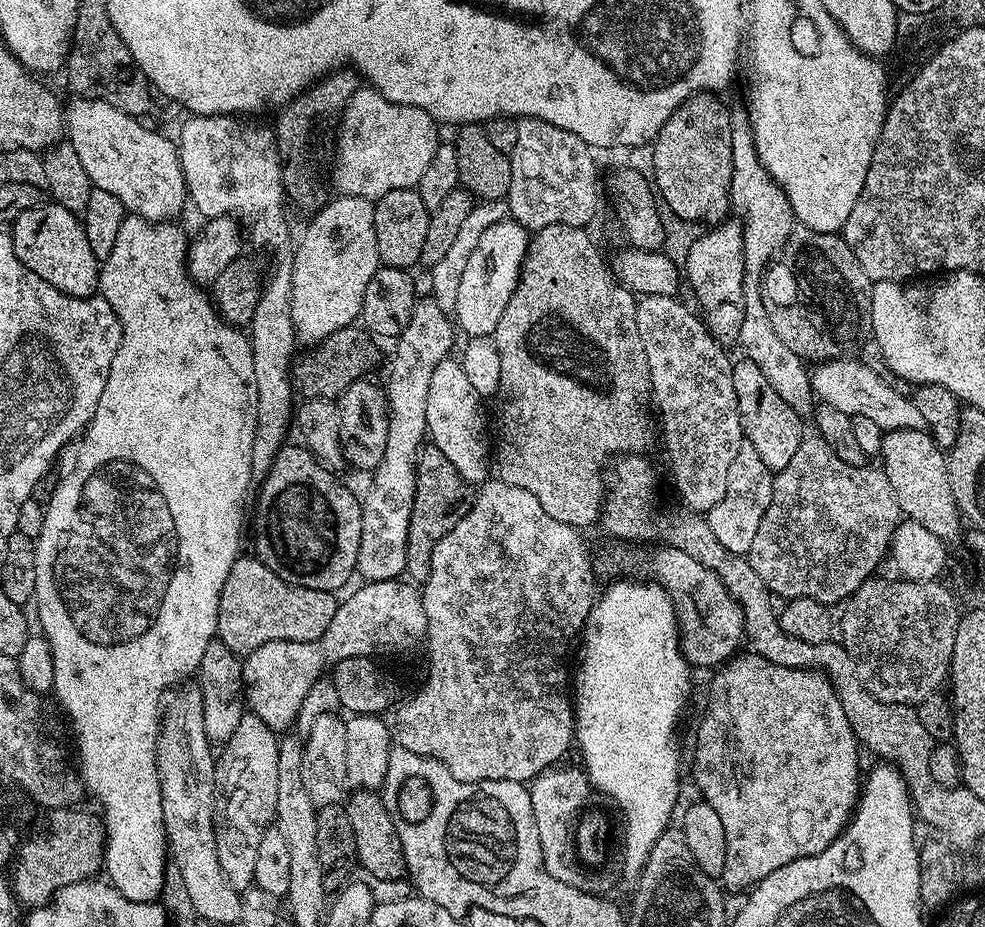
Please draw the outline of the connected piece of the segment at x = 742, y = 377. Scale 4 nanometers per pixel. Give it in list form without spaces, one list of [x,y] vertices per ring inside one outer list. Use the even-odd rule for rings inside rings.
[[[747,358],[737,359],[732,366],[734,374],[734,394],[738,398],[738,414],[740,425],[744,431],[747,444],[758,450],[758,458],[772,473],[781,472],[790,458],[794,458],[794,450],[803,442],[806,435],[805,421],[786,402],[770,382],[766,382],[766,374],[754,366],[754,362]]]

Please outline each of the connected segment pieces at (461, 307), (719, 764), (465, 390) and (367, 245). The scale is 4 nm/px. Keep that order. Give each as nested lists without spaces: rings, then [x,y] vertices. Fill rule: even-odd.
[[[511,218],[499,220],[482,234],[482,238],[478,238],[478,246],[474,246],[474,254],[470,254],[466,261],[466,270],[462,270],[454,313],[455,323],[461,333],[465,332],[465,337],[492,336],[495,333],[498,318],[502,318],[502,310],[506,310],[506,302],[510,302],[510,294],[518,286],[529,239],[529,229]]]
[[[753,652],[730,661],[712,680],[706,698],[704,714],[696,730],[694,740],[694,758],[691,777],[699,786],[703,803],[714,806],[718,818],[722,818],[722,827],[726,829],[726,866],[718,877],[725,893],[747,893],[757,887],[762,878],[775,876],[776,871],[798,858],[816,856],[840,837],[845,826],[854,815],[857,799],[862,791],[862,772],[860,776],[860,752],[858,741],[846,714],[842,710],[836,690],[831,679],[818,673],[815,669],[780,666]]]
[[[447,358],[439,362],[430,379],[430,394],[427,395],[427,435],[431,443],[446,454],[450,466],[458,470],[469,485],[479,486],[490,476],[490,444],[484,441],[484,408],[482,397],[466,379],[466,370],[459,359]]]
[[[337,195],[315,213],[308,224],[308,233],[297,243],[292,257],[292,289],[290,290],[290,314],[297,341],[315,346],[326,339],[334,330],[355,325],[362,310],[362,298],[366,298],[366,286],[381,267],[378,242],[374,238],[373,201],[361,196]]]

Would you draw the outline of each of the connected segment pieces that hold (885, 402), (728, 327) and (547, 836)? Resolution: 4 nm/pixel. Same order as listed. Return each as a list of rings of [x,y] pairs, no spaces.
[[[859,358],[826,360],[817,363],[810,372],[812,391],[817,401],[834,406],[834,410],[845,412],[850,417],[870,418],[885,432],[899,428],[924,428],[922,414],[918,406],[907,395],[903,396],[892,384],[887,384],[884,376],[874,374]]]
[[[725,219],[704,230],[690,246],[682,265],[687,287],[688,284],[692,287],[700,303],[702,319],[720,342],[735,341],[739,337],[744,313],[744,229],[739,219],[732,219]]]
[[[558,764],[544,769],[533,777],[529,785],[531,809],[534,810],[535,825],[538,827],[539,845],[542,846],[544,869],[552,878],[574,889],[586,893],[603,895],[608,893],[610,884],[600,880],[595,873],[584,868],[576,856],[574,825],[589,807],[592,787],[587,773],[581,767]]]

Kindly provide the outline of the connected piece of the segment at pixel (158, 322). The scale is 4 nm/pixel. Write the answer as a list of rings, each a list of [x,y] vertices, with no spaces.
[[[131,214],[125,215],[122,222],[122,230],[118,230],[118,239],[114,242],[114,250],[100,266],[100,286],[99,295],[110,302],[114,314],[120,323],[120,345],[118,354],[114,354],[114,362],[110,362],[110,374],[106,378],[106,390],[102,390],[102,398],[98,398],[96,413],[92,415],[92,421],[88,423],[82,435],[71,446],[64,449],[58,457],[58,469],[60,468],[60,481],[56,484],[56,489],[52,492],[52,497],[46,500],[44,509],[44,521],[42,522],[42,534],[36,539],[36,565],[38,566],[38,578],[36,579],[36,594],[34,605],[36,604],[36,616],[40,619],[39,631],[48,639],[48,645],[54,658],[54,680],[52,682],[52,692],[58,703],[64,707],[64,712],[68,715],[68,720],[72,723],[72,732],[76,735],[76,756],[80,759],[78,763],[78,773],[83,781],[89,797],[96,796],[100,803],[102,813],[102,827],[106,833],[106,843],[104,846],[103,871],[108,871],[107,879],[113,888],[116,888],[134,902],[143,904],[155,901],[156,896],[164,888],[164,860],[169,859],[168,842],[164,838],[164,823],[162,822],[162,790],[160,789],[160,775],[156,765],[156,740],[160,736],[160,722],[162,719],[162,705],[166,700],[166,690],[181,682],[187,681],[188,676],[199,669],[202,662],[202,654],[206,654],[206,646],[213,643],[216,636],[216,623],[218,622],[218,598],[222,594],[222,582],[226,582],[226,574],[230,574],[230,566],[234,566],[237,556],[241,555],[240,531],[246,528],[246,508],[244,512],[244,499],[248,496],[248,483],[254,480],[252,475],[252,447],[254,446],[254,430],[256,429],[256,407],[258,406],[258,382],[254,382],[254,354],[252,353],[252,342],[247,335],[244,336],[239,327],[235,324],[227,324],[221,320],[216,305],[209,293],[203,287],[197,286],[192,277],[188,274],[188,250],[190,247],[190,236],[187,236],[176,222],[149,222],[140,216]]]

